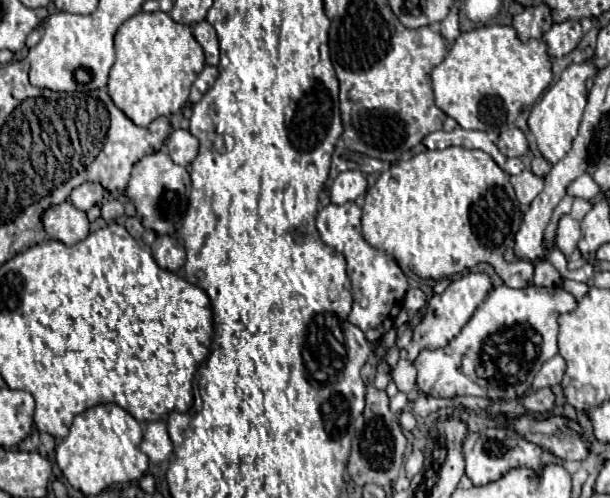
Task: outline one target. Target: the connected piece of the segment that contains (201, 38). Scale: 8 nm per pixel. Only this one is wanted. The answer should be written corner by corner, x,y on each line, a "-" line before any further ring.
201,21
193,27
193,37
203,47
205,63
207,65
217,65
219,63
219,41
217,41
215,29
207,21

